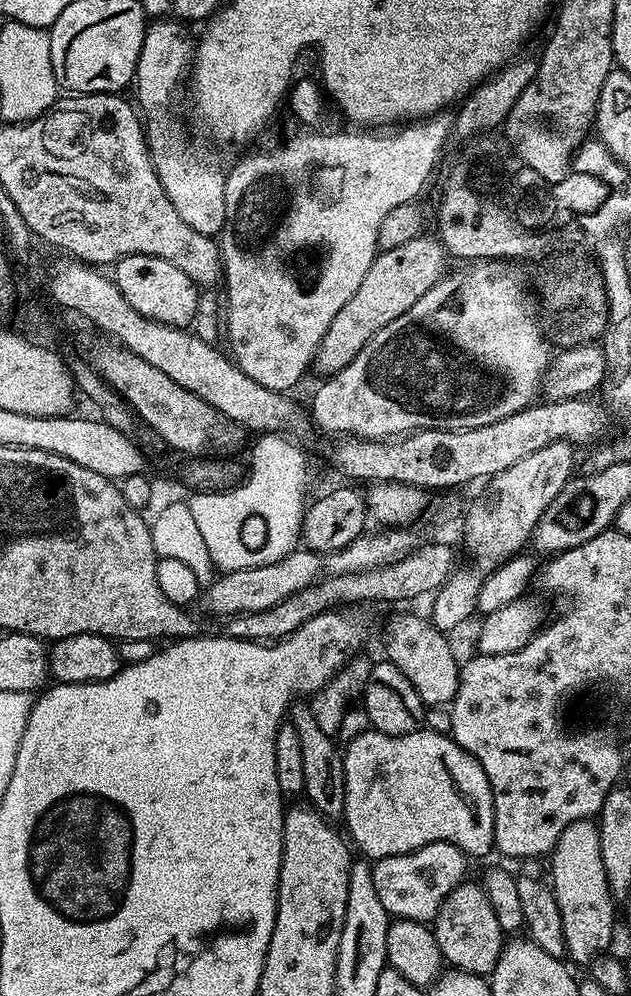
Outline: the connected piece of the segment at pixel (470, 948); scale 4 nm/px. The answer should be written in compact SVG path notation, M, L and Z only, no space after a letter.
M462 883L449 894L438 910L434 931L438 950L453 969L485 978L492 975L506 943L506 934L498 926L498 914L494 914L494 906L479 883Z

